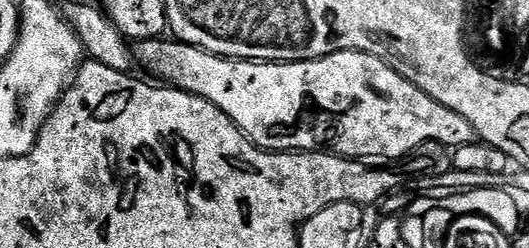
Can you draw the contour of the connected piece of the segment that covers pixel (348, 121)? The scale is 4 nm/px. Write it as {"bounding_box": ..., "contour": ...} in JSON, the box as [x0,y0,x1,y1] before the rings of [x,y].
{"bounding_box":[136,39,476,161],"contour":[[[159,39],[137,42],[136,61],[139,66],[143,65],[151,73],[151,75],[149,74],[151,78],[159,77],[159,79],[154,79],[165,83],[167,86],[182,89],[186,93],[208,99],[216,107],[220,107],[220,111],[224,111],[224,115],[228,115],[232,119],[232,123],[236,123],[236,127],[240,127],[243,135],[259,149],[291,151],[299,150],[304,145],[334,145],[334,149],[342,149],[342,153],[381,153],[388,156],[390,161],[394,161],[398,153],[406,153],[406,149],[413,152],[414,149],[419,147],[420,143],[425,141],[435,141],[447,147],[472,145],[476,141],[474,128],[470,126],[468,119],[456,115],[456,111],[436,103],[428,95],[424,95],[424,91],[420,91],[420,87],[416,87],[410,81],[403,79],[388,63],[384,63],[378,57],[373,57],[370,53],[357,53],[355,49],[343,53],[333,53],[315,61],[284,61],[281,63],[276,61],[239,61],[233,57],[218,57],[214,53],[209,53],[206,49],[201,49],[195,45],[185,45],[177,39]]]}

